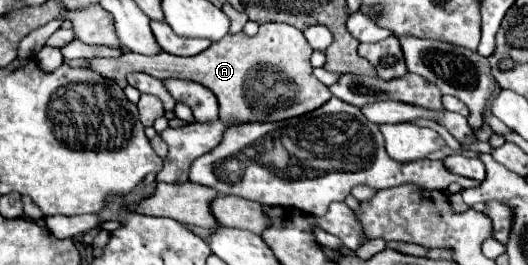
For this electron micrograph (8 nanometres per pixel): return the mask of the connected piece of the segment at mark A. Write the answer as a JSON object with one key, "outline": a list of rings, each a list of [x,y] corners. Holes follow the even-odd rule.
{"outline":[[[261,24],[257,36],[247,38],[241,34],[227,34],[221,42],[211,44],[205,52],[181,58],[167,52],[157,56],[141,56],[125,52],[119,58],[93,58],[91,70],[115,80],[125,88],[125,76],[129,72],[145,72],[159,80],[183,78],[207,86],[219,100],[219,118],[229,122],[277,122],[301,116],[323,106],[331,92],[313,76],[309,62],[313,50],[309,48],[303,32],[291,24]],[[263,84],[263,92],[261,92]]]}

